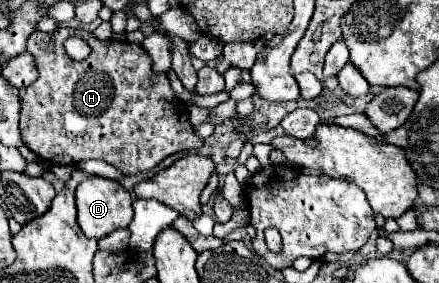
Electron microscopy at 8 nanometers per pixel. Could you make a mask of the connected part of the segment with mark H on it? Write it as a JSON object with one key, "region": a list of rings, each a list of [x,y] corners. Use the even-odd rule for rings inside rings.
{"region":[[[55,29],[53,33],[31,33],[27,51],[35,57],[39,77],[29,87],[19,89],[19,129],[23,143],[43,161],[49,161],[53,165],[75,165],[83,159],[103,159],[109,165],[117,167],[123,175],[127,175],[149,171],[159,161],[177,151],[199,149],[203,145],[203,139],[189,123],[187,105],[177,99],[165,73],[153,73],[153,61],[151,57],[147,57],[147,51],[141,45],[117,39],[99,41],[83,29]],[[67,37],[81,37],[83,41],[87,41],[91,55],[83,61],[71,59],[63,49]]]}

